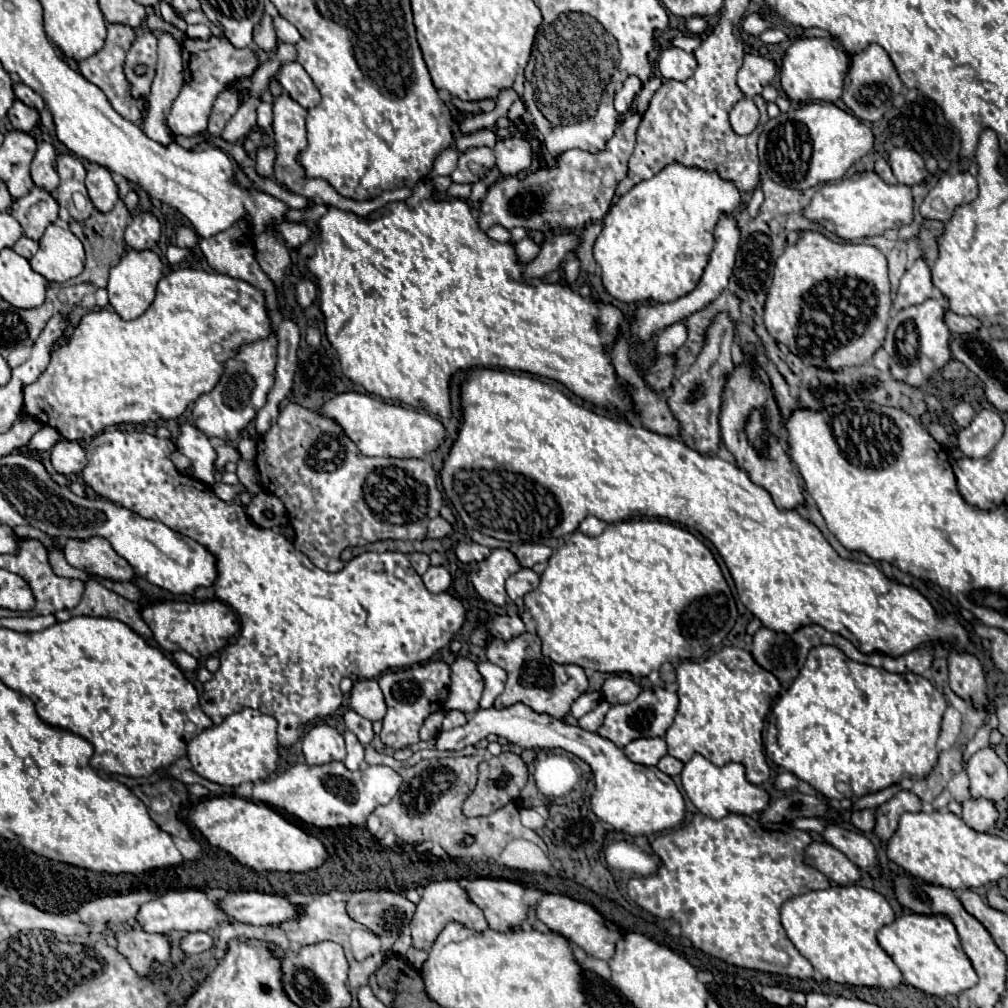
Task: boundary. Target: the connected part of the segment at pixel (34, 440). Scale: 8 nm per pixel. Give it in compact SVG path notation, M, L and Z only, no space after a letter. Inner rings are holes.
M42 426L42 428L30 438L28 448L30 448L32 452L46 452L46 450L50 450L58 440L60 440L58 430L54 430L54 428L50 428L50 426Z

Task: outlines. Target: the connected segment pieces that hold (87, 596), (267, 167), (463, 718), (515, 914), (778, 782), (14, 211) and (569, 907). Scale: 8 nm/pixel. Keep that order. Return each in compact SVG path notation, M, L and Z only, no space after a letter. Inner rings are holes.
M90 580L86 582L84 596L80 604L72 610L62 610L58 612L58 620L70 620L72 616L106 616L106 618L116 618L128 624L136 634L140 634L146 640L152 640L152 630L140 616L138 604L122 598L120 594L104 588L100 582Z
M262 146L262 148L258 148L256 158L254 158L256 172L260 176L272 180L272 176L274 176L274 160L276 160L276 148L274 146Z
M450 710L444 716L442 730L452 730L452 728L458 728L458 726L464 726L466 722L468 722L468 716L466 714L462 714L460 710Z
M474 878L466 884L466 894L486 916L492 930L504 932L508 928L520 928L526 920L528 904L524 900L524 888L516 882L502 878Z
M780 772L774 780L774 788L778 790L790 790L790 788L796 788L796 784L798 784L798 778L790 772Z
M34 188L28 196L14 200L10 214L22 224L24 234L28 238L32 238L34 242L38 242L46 230L48 224L54 222L54 218L58 218L58 214L54 210L50 210L50 202L56 208L56 200L52 198L52 194L48 190L42 188Z
M544 892L542 898L536 902L536 918L544 922L550 930L564 934L572 944L582 948L588 956L610 960L614 956L614 944L620 938L620 932L614 924L606 922L590 904L576 902L562 894L548 894Z

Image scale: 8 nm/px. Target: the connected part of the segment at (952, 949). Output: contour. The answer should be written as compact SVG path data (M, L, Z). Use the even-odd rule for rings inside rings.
M942 914L900 916L878 932L878 942L896 962L896 966L904 974L904 980L926 994L940 996L940 998L948 994L956 996L978 982L978 976L960 946L954 924Z

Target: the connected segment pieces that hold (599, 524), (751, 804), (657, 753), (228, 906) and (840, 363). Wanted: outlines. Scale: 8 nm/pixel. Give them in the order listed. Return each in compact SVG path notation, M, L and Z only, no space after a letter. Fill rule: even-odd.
M588 516L582 524L580 524L580 532L584 532L584 534L588 534L588 536L598 536L598 534L602 534L602 530L606 528L606 522L602 522L600 518L596 518L596 516Z
M694 754L690 758L690 762L684 764L684 768L680 772L680 780L682 780L684 792L694 802L694 806L702 814L706 814L710 818L716 818L716 820L724 818L726 814L754 816L754 814L760 814L770 802L770 796L764 788L754 786L746 780L744 766L738 764L738 762L728 762L726 766L714 766L702 754Z
M636 738L634 742L622 748L628 760L644 766L656 766L658 760L666 754L664 738Z
M264 892L228 894L222 900L222 908L230 916L230 922L244 922L258 926L290 922L290 918L298 914L298 904L290 902L284 896Z
M802 232L794 248L786 248L776 262L774 280L764 306L764 324L768 334L802 362L816 368L840 370L864 364L884 344L890 308L888 262L878 248L868 244L834 242L820 232Z

